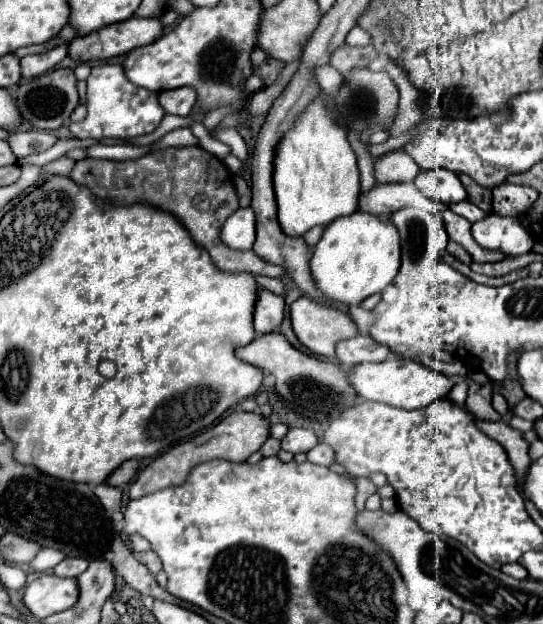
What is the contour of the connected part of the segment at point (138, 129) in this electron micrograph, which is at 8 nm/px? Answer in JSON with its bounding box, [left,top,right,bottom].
[68,64,164,138]

